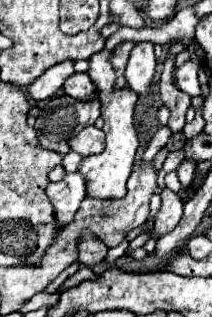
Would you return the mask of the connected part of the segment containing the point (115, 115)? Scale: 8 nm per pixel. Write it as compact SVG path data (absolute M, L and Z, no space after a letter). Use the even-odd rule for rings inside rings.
M101 51L95 53L89 63L89 77L95 83L97 91L99 91L99 99L101 99L101 117L105 119L103 131L105 131L105 141L107 147L101 155L93 155L81 161L79 165L79 173L85 177L87 181L87 197L91 199L103 199L103 201L113 201L113 199L123 199L127 195L125 183L133 171L133 163L135 163L135 151L139 147L139 139L137 139L137 131L133 125L133 111L135 111L135 103L137 103L137 95L135 91L131 91L129 87L123 89L115 89L115 71L109 63L111 53L109 51Z

